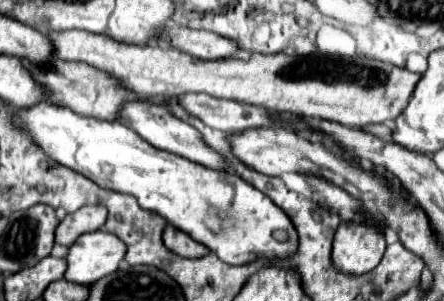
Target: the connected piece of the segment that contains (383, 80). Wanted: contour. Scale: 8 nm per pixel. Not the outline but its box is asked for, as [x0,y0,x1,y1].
[46,30,420,128]

